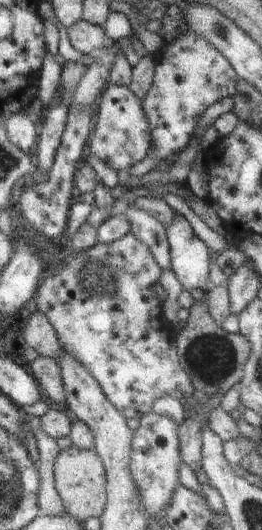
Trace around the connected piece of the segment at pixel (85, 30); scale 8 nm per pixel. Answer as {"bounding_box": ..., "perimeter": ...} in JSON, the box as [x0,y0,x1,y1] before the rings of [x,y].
{"bounding_box":[68,20,110,57],"perimeter":[[[83,20],[68,28],[68,39],[74,50],[91,57],[100,49],[108,47],[110,42],[104,27],[94,26]]]}

